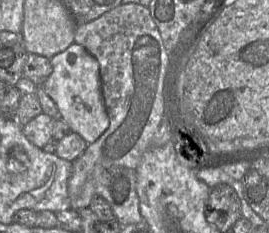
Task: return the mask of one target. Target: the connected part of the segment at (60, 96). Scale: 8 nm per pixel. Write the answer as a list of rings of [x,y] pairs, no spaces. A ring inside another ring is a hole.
[[[73,43],[66,50],[50,59],[52,73],[38,87],[55,102],[59,117],[79,134],[87,144],[95,142],[107,130],[110,121],[104,105],[101,87],[100,66],[97,59],[83,46]]]

